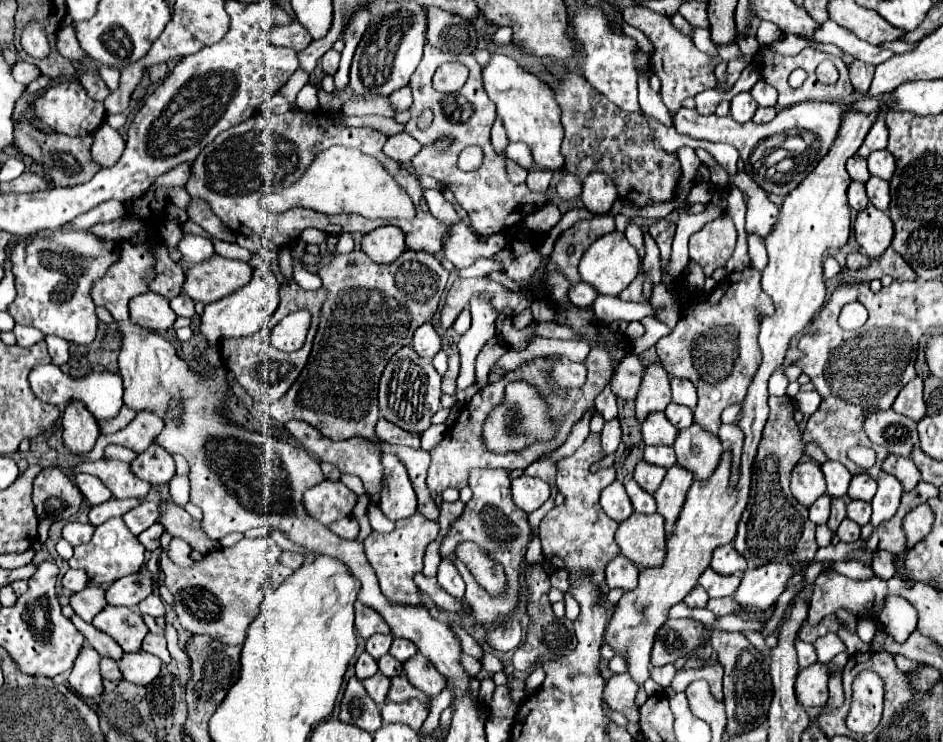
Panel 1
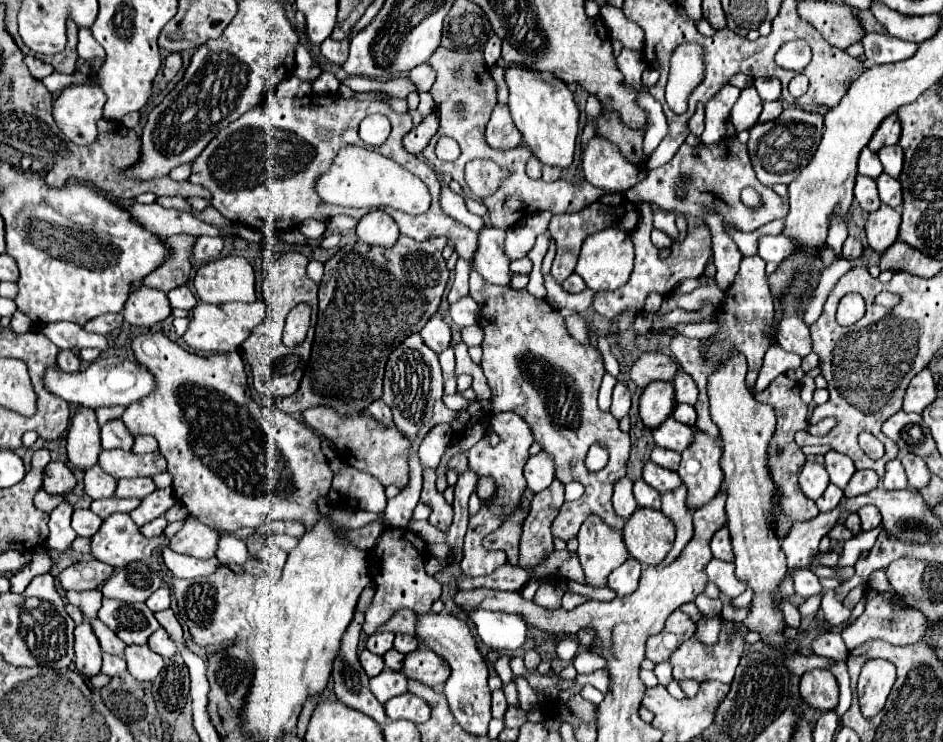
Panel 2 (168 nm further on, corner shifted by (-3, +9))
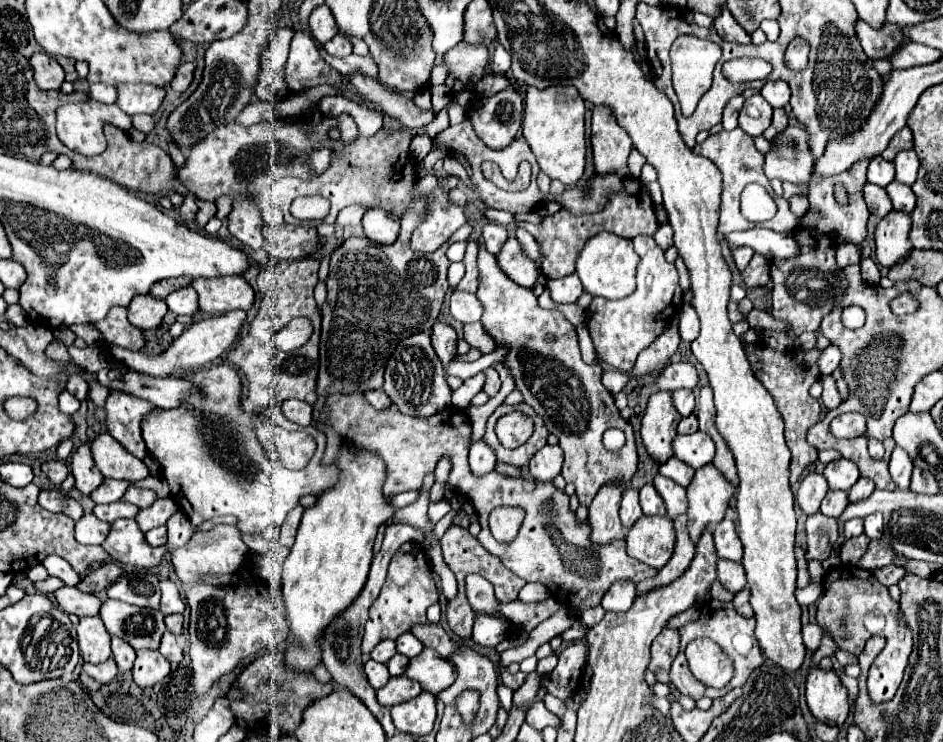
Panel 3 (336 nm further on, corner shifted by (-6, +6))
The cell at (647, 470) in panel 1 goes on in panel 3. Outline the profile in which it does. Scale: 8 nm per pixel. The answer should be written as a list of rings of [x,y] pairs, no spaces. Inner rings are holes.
[[[660,473],[654,477],[654,487],[664,499],[668,507],[668,517],[674,519],[678,513],[686,513],[686,489],[668,477],[662,477]]]

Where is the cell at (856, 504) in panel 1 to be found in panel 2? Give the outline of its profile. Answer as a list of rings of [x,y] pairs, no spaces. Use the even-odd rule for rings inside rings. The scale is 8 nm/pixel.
[[[863,506],[857,514],[861,518],[861,528],[863,530],[871,530],[871,528],[877,528],[881,524],[881,514],[875,506]]]

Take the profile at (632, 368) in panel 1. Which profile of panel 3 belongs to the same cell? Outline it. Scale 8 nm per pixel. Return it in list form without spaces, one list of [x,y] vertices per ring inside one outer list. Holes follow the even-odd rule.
[[[668,363],[656,377],[658,389],[676,391],[676,389],[694,389],[698,385],[698,373],[690,363]]]

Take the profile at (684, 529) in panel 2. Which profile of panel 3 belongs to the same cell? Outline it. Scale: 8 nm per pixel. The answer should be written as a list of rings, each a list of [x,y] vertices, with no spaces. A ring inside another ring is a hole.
[[[678,515],[674,519],[674,527],[676,527],[676,547],[674,547],[672,559],[654,577],[638,583],[638,587],[636,587],[638,593],[646,593],[656,587],[668,585],[670,581],[674,581],[676,577],[680,577],[688,569],[688,565],[694,557],[694,543],[686,531],[686,515]]]

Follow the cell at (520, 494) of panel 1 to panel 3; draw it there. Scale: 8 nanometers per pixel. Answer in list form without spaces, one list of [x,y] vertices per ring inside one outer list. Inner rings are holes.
[[[544,445],[530,461],[530,473],[536,481],[554,481],[562,469],[562,449],[558,445]]]

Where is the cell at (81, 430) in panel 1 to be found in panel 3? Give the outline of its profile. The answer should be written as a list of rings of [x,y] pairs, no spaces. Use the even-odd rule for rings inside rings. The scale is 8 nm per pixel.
[[[90,441],[82,443],[74,453],[72,453],[72,475],[76,479],[76,489],[84,495],[90,495],[102,481],[102,473],[96,469],[92,451],[90,451]]]

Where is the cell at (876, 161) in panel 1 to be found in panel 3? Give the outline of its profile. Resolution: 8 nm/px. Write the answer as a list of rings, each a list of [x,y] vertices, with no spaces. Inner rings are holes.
[[[914,149],[900,151],[894,159],[894,165],[896,165],[896,181],[900,181],[904,185],[912,185],[916,181],[918,157],[916,157]]]

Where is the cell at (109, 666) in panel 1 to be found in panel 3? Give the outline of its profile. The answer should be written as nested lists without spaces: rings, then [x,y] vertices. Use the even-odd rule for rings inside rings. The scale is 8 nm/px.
[[[108,659],[108,661],[100,663],[100,665],[84,663],[82,669],[84,669],[84,673],[88,673],[90,677],[94,677],[94,679],[100,681],[100,683],[110,683],[110,681],[118,675],[118,665],[116,665],[112,659]]]

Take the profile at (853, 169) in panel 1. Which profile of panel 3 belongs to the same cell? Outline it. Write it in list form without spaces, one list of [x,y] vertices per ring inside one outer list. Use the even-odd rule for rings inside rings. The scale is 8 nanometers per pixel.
[[[878,155],[878,157],[874,157],[874,159],[870,161],[866,177],[868,177],[868,183],[886,187],[890,181],[894,181],[894,163],[884,161],[884,159]]]

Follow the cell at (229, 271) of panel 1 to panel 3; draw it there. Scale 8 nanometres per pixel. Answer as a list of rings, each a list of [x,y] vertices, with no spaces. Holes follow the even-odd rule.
[[[226,275],[226,277],[200,277],[192,281],[192,287],[198,293],[200,309],[218,315],[234,309],[248,311],[254,305],[254,289],[244,277]]]

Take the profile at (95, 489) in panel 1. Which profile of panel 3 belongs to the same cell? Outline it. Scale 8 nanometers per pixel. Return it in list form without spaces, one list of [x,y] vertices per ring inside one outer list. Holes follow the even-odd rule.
[[[104,479],[102,485],[90,493],[90,499],[92,499],[94,503],[114,503],[114,501],[120,501],[122,495],[126,493],[128,485],[130,485],[130,483],[126,483],[126,481]]]

